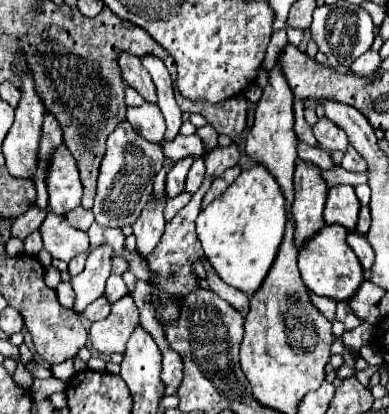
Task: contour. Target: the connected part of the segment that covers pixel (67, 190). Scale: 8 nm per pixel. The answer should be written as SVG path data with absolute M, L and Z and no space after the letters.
M66 144L54 148L54 154L46 168L46 188L50 194L50 210L64 216L72 208L80 206L82 184L78 174L78 164L70 158Z

